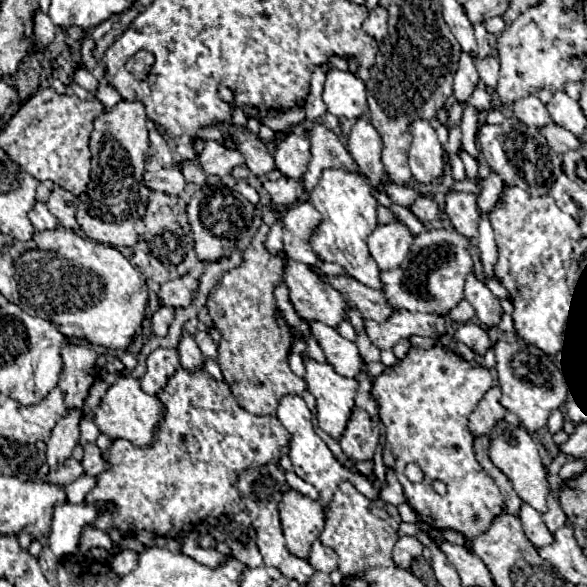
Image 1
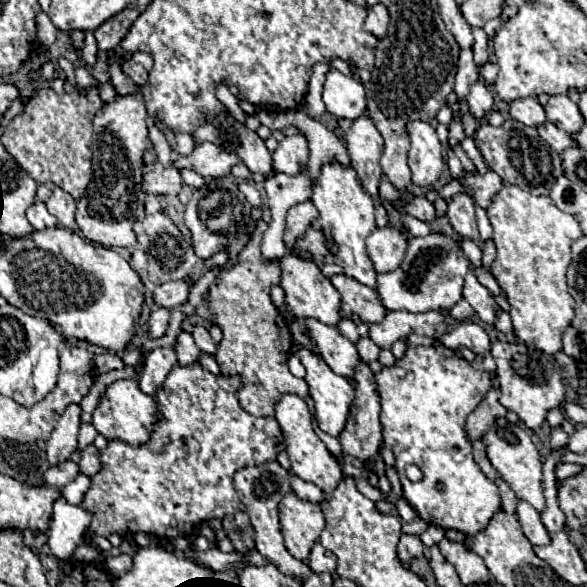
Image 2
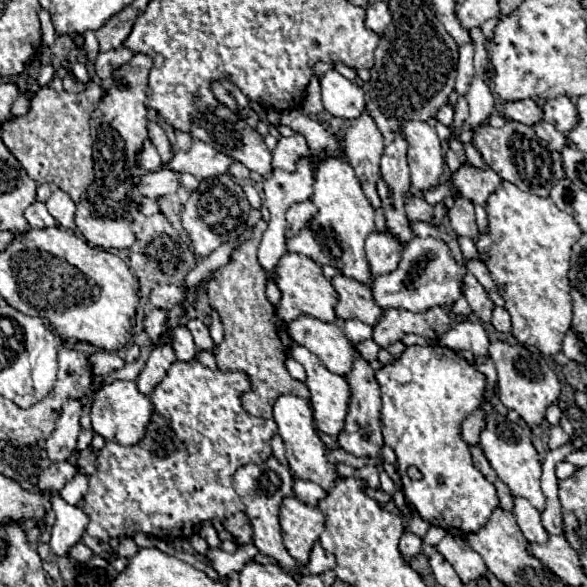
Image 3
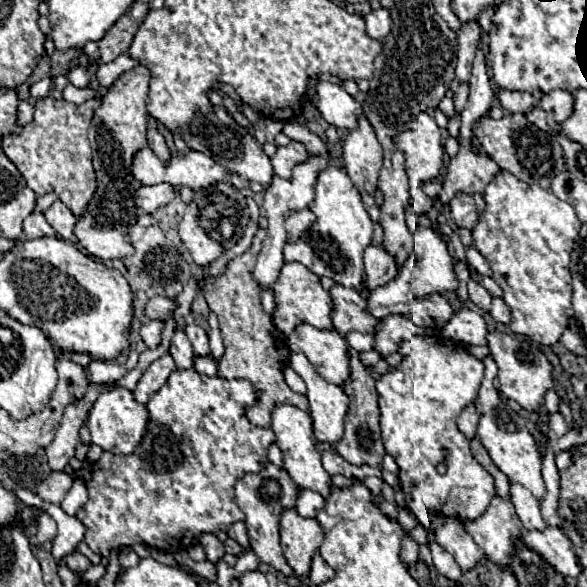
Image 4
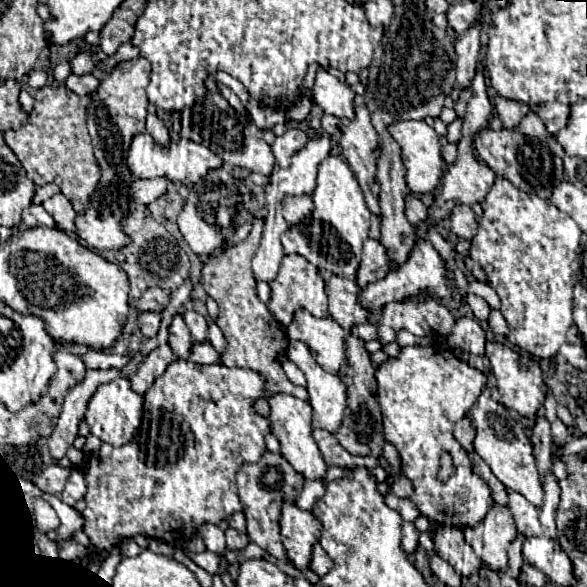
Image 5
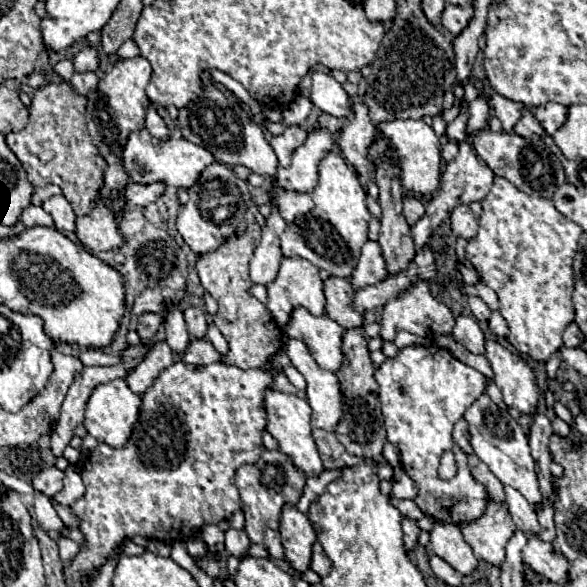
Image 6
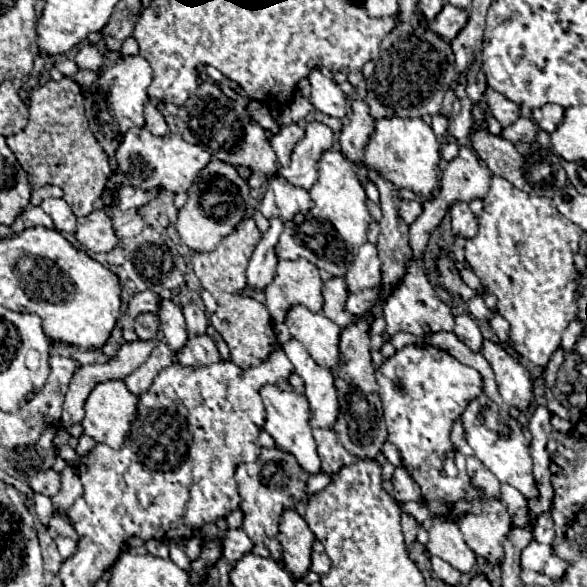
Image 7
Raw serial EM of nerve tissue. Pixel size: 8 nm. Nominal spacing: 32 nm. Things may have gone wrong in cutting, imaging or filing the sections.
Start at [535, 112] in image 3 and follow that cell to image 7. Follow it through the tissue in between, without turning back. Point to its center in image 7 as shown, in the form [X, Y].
[508, 113]

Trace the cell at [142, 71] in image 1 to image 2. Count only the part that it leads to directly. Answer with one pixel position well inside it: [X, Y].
[138, 68]

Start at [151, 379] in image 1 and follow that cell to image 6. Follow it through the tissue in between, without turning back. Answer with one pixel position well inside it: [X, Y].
[162, 356]

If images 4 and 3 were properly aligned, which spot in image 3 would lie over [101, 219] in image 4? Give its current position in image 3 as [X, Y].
[101, 209]

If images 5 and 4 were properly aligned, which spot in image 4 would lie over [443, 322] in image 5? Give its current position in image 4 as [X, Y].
[443, 312]

